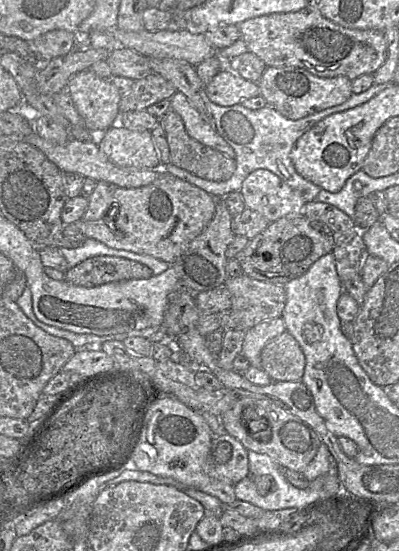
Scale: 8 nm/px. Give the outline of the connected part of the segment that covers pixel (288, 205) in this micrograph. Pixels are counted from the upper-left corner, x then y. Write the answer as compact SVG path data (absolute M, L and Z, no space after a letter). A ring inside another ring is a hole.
M265 169L251 172L239 192L246 208L259 213L270 223L283 217L302 215L307 203L298 191Z

